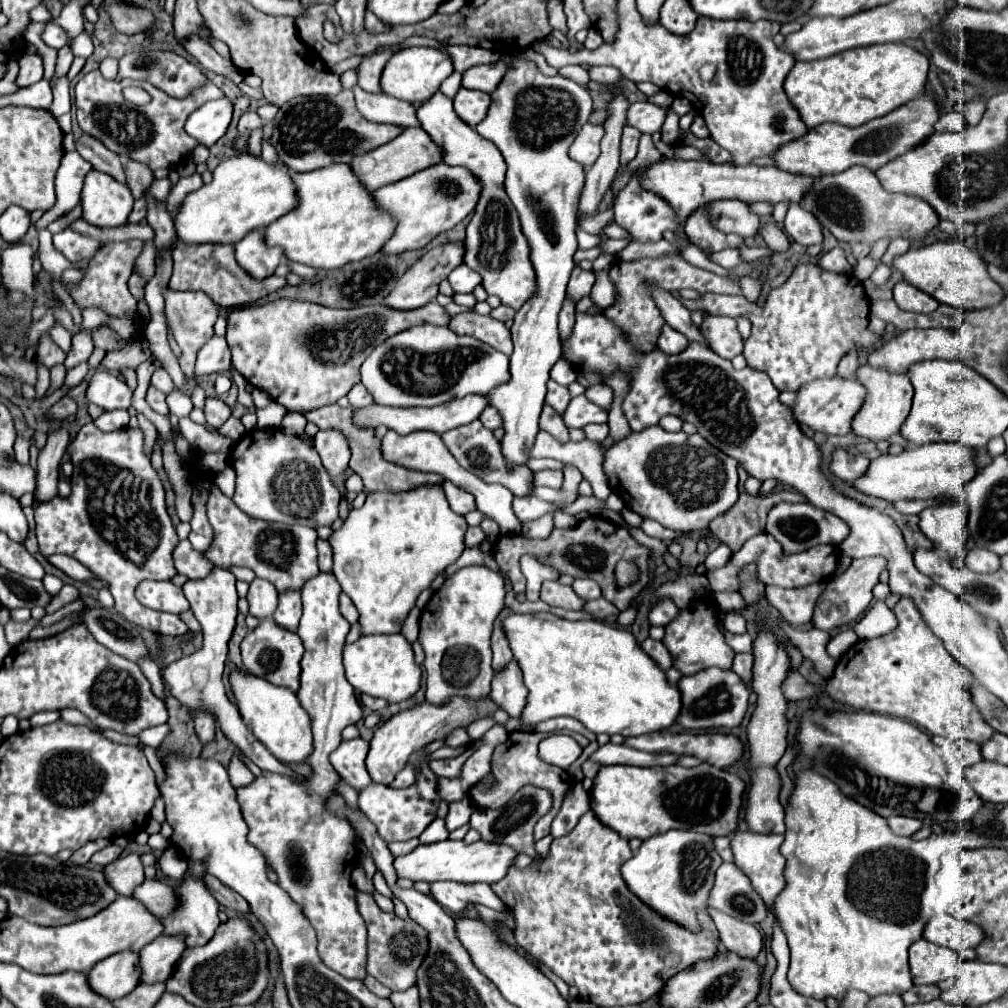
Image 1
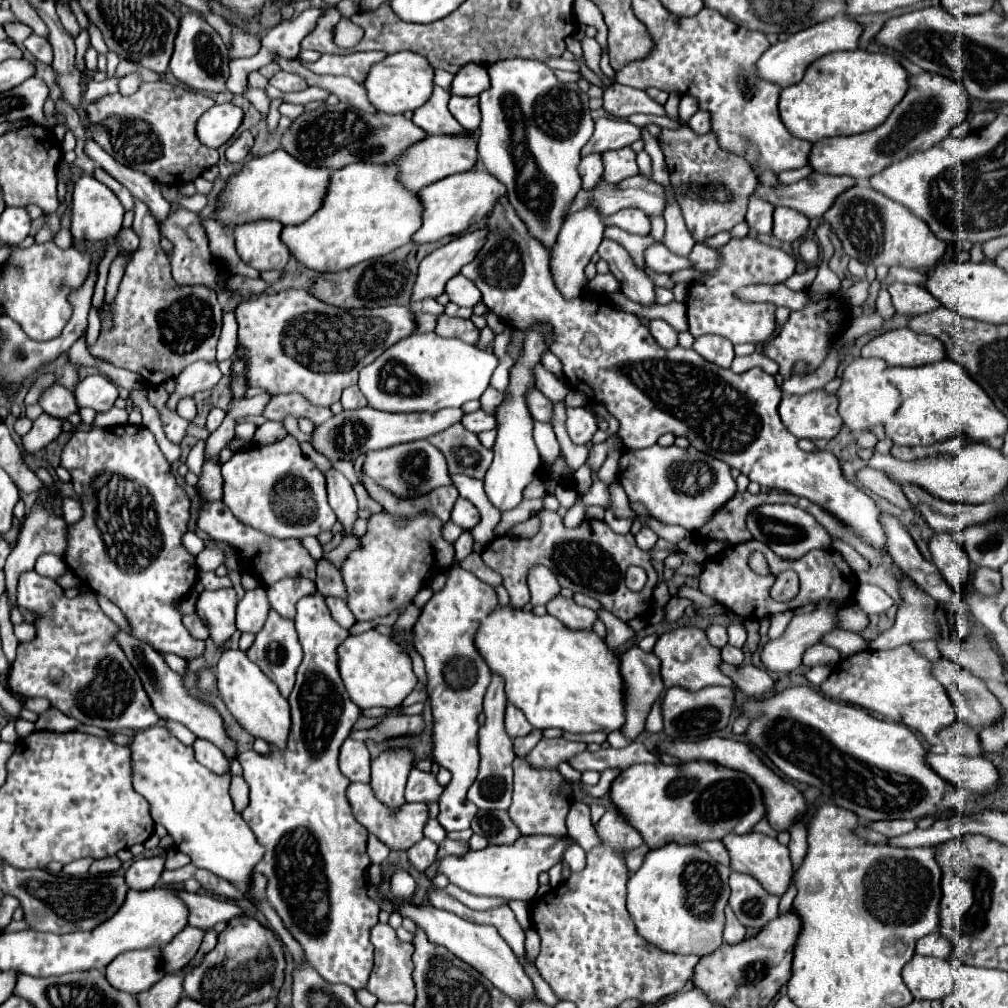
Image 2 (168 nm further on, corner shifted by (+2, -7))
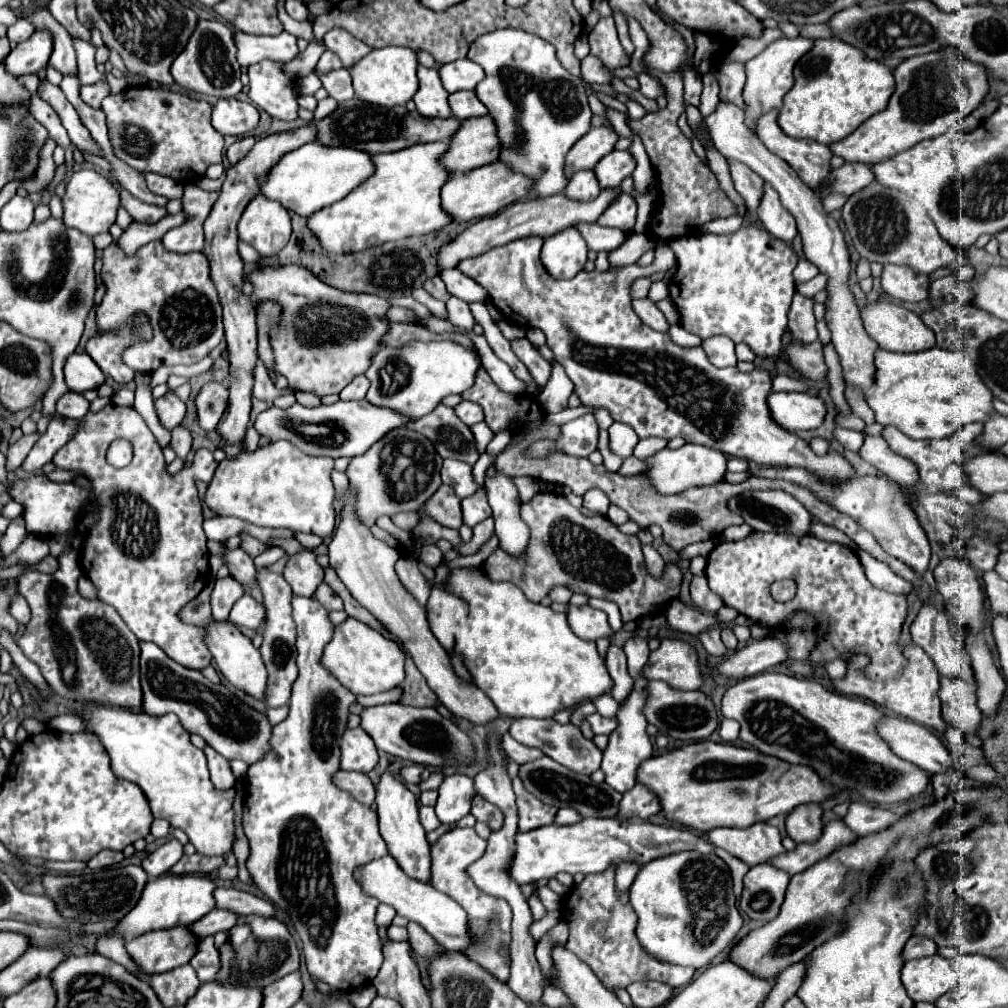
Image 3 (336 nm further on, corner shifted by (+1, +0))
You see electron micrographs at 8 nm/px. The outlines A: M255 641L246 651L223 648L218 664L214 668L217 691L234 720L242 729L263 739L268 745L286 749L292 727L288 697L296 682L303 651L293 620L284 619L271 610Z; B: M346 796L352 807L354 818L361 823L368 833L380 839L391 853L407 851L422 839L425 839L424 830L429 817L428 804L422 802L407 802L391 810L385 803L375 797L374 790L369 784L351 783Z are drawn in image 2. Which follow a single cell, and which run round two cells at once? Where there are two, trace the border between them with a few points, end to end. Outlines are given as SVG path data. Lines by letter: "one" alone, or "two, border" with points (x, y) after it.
A: two, border (245, 651), (246, 656), (286, 698)
B: one

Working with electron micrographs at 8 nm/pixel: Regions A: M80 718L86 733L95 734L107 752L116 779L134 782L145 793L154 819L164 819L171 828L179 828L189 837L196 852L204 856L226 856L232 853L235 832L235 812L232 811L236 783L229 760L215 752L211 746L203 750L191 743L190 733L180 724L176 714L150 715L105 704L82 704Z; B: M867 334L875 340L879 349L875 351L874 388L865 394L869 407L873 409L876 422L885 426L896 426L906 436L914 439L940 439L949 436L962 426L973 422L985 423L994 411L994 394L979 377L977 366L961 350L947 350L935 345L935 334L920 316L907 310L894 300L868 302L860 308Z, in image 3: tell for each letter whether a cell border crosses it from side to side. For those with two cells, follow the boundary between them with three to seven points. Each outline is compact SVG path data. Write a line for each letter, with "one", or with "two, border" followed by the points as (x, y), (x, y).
A: two, border (203, 750), (210, 781), (219, 790), (233, 789)
B: two, border (935, 345), (920, 351), (909, 352), (879, 349)

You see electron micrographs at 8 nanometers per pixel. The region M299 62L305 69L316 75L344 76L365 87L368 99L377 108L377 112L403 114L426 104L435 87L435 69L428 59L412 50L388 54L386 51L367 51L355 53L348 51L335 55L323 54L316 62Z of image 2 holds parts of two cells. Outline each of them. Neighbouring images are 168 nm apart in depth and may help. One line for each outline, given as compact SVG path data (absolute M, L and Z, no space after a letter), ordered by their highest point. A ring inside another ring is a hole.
M348 51L335 55L323 54L316 62L299 62L305 69L312 71L316 75L344 76L352 79L360 85L365 84L370 69L375 63L382 62L388 56L386 51L367 51L355 53Z
M412 50L388 54L382 62L375 63L366 78L365 90L368 99L377 108L377 112L389 114L403 114L426 104L432 96L435 69L428 59Z

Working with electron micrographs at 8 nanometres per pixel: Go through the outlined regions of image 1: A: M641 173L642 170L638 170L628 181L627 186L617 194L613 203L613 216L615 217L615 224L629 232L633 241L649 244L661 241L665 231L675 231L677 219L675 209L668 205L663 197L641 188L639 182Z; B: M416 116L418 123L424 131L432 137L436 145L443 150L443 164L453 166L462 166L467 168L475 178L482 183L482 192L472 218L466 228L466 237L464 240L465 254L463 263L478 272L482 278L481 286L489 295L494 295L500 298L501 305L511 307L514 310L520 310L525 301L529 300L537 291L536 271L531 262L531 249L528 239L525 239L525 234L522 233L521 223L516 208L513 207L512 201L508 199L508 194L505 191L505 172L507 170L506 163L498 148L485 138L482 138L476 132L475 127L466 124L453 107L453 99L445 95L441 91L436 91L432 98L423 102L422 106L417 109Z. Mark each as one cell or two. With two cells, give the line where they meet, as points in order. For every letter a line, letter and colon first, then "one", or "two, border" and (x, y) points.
A: one
B: one

